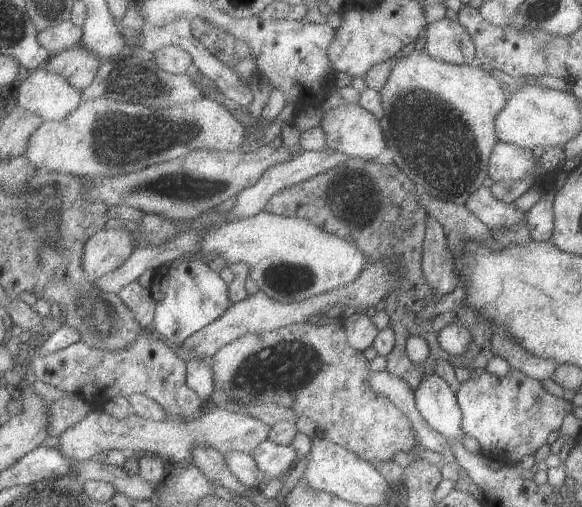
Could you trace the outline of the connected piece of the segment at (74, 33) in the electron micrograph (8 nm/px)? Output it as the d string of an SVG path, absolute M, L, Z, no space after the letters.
M71 19L64 23L56 23L54 27L39 31L39 38L44 47L47 47L55 55L63 51L74 49L84 44L85 28L76 25Z

